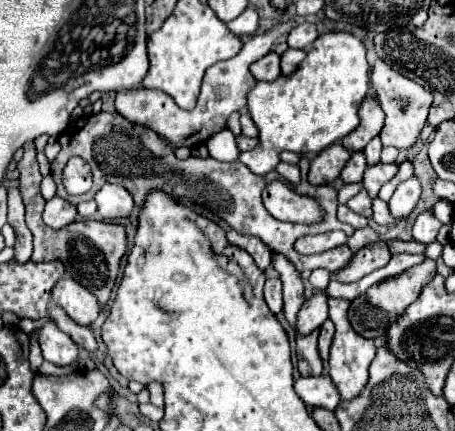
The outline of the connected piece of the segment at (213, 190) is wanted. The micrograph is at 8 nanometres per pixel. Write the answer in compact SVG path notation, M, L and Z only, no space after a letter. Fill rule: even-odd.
M100 112L100 114L92 114L88 118L84 118L82 126L78 130L68 130L68 134L72 134L68 138L68 144L64 148L64 134L60 136L60 144L62 150L56 156L56 160L52 162L52 178L56 182L56 195L67 200L73 205L78 205L82 200L92 200L94 194L108 182L120 184L124 186L138 208L142 208L148 192L152 190L160 190L176 200L192 200L208 210L212 210L216 216L220 216L232 230L248 234L248 236L258 236L270 250L276 250L280 254L284 254L296 268L298 272L302 270L316 270L316 268L324 268L328 272L338 272L342 268L348 266L350 258L354 256L352 250L348 246L338 246L334 250L322 252L322 254L314 254L314 256L302 256L294 250L294 240L306 235L318 235L333 230L344 230L346 236L354 234L354 228L340 222L336 218L336 196L338 192L334 190L334 186L324 184L324 186L312 186L308 182L308 166L306 166L306 158L302 156L300 160L300 172L302 172L302 180L296 188L296 192L300 194L312 194L318 198L318 202L322 204L322 208L326 210L326 218L322 224L316 226L302 226L302 224L290 224L290 222L280 222L276 220L272 214L268 214L268 210L262 204L262 190L266 188L266 184L270 184L272 180L284 180L276 170L268 172L266 176L258 176L252 174L242 162L218 162L214 158L198 158L198 156L190 156L186 160L178 160L174 156L174 148L160 138L156 132L152 132L146 126L140 124L132 124L126 118L122 118L120 114L110 114L110 112ZM70 156L80 156L84 160L88 160L90 168L92 168L92 176L94 176L94 186L90 192L82 194L82 196L70 196L62 186L62 168L68 162Z

